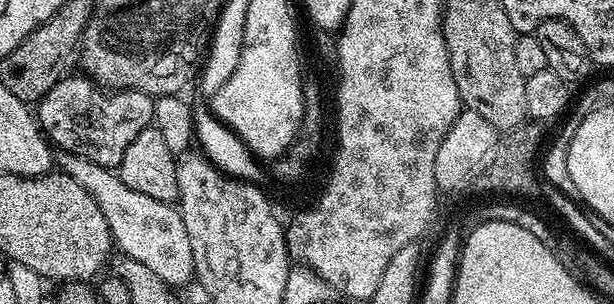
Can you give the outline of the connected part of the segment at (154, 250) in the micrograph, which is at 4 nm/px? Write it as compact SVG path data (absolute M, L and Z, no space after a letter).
M59 151L55 155L55 165L64 173L68 174L74 181L80 183L96 199L97 205L108 219L110 233L113 234L115 245L119 251L149 267L160 278L168 282L173 288L182 288L190 284L194 279L195 259L192 258L192 246L188 239L188 232L184 227L182 213L175 205L157 202L148 194L137 193L130 186L124 185L122 179L113 169L100 166L98 163L90 162L79 155L70 152Z

